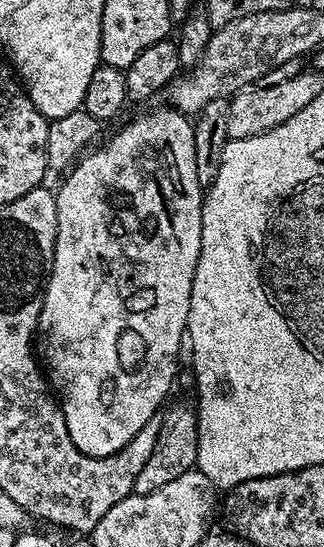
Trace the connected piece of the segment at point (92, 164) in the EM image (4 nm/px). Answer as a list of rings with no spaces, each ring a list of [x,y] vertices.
[[[171,106],[163,107],[157,112],[148,112],[145,116],[130,121],[125,128],[114,133],[97,152],[89,151],[77,160],[71,171],[63,177],[65,180],[61,182],[60,189],[57,187],[54,192],[58,210],[58,234],[52,273],[48,276],[38,325],[38,360],[49,385],[58,393],[60,413],[64,415],[66,430],[70,430],[74,446],[78,446],[78,450],[82,450],[82,454],[87,456],[109,456],[122,450],[126,442],[130,442],[130,438],[134,438],[134,434],[138,434],[138,430],[142,430],[142,426],[146,426],[146,422],[150,422],[161,411],[160,403],[167,398],[168,391],[172,388],[172,379],[176,376],[180,344],[182,348],[186,340],[190,290],[194,286],[194,270],[198,266],[202,246],[204,197],[202,185],[198,182],[198,170],[194,170],[193,121]]]

